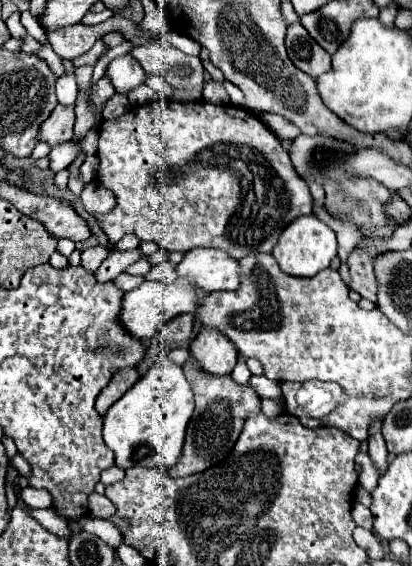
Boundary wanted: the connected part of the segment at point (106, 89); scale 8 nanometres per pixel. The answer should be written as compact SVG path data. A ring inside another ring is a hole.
M104 74L94 86L92 86L92 94L90 94L90 100L92 100L92 104L98 108L98 110L102 110L102 106L104 106L104 102L114 94L116 90L114 90L114 86L112 86L112 82L110 82L110 78Z

